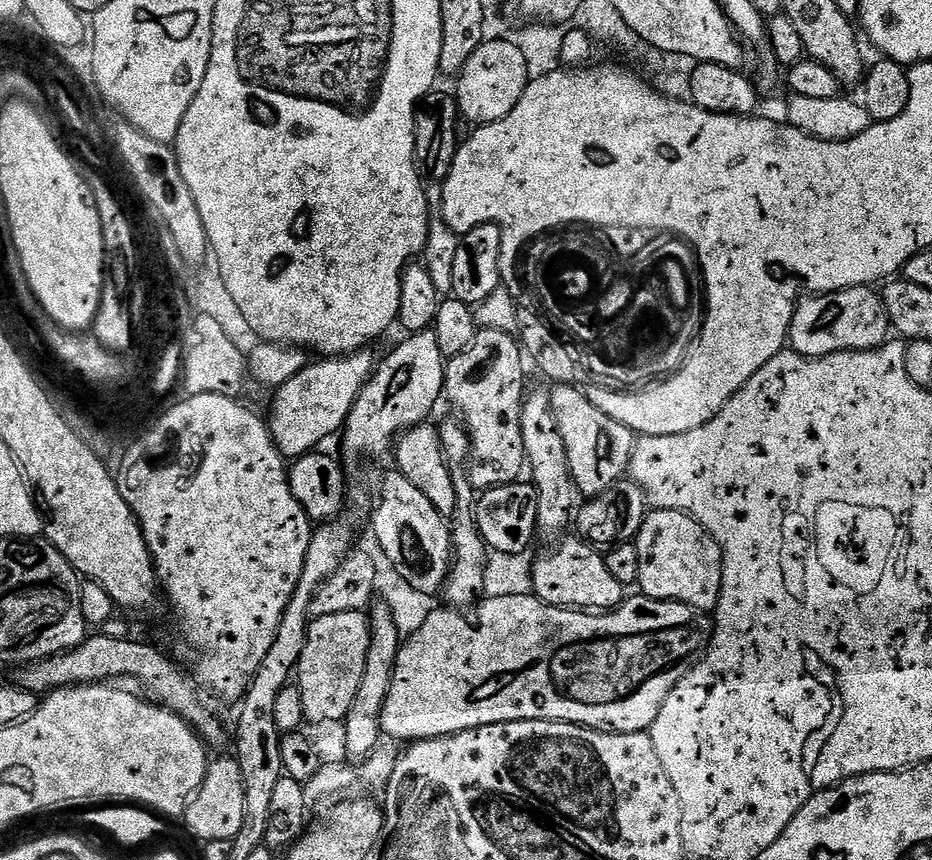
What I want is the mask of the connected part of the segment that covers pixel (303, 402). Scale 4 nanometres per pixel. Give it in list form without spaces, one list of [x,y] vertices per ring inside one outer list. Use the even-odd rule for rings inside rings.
[[[361,350],[350,352],[347,356],[329,356],[310,362],[290,382],[286,382],[281,388],[275,389],[272,400],[272,409],[266,415],[268,429],[272,431],[272,440],[280,447],[280,452],[286,458],[305,456],[307,452],[317,451],[323,440],[328,440],[332,435],[339,433],[348,421],[350,410],[358,398],[358,394],[366,386],[368,379],[378,367],[377,357],[371,356],[371,351]]]

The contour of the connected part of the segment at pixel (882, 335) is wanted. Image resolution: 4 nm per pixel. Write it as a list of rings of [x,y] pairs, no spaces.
[[[875,287],[843,288],[837,292],[808,294],[797,303],[790,322],[788,344],[803,356],[829,356],[835,352],[861,352],[881,348],[890,339],[888,311]]]

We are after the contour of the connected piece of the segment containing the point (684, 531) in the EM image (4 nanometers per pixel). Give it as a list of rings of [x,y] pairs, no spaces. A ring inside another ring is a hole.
[[[678,510],[649,511],[635,538],[638,550],[638,588],[655,600],[673,600],[711,613],[722,590],[722,550],[716,539],[694,518]]]

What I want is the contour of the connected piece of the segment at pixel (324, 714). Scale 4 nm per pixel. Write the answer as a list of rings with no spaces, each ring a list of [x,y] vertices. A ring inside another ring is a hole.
[[[363,611],[328,614],[315,618],[308,626],[308,641],[302,650],[300,663],[294,669],[295,679],[302,694],[302,710],[307,723],[323,722],[327,719],[344,721],[358,698],[358,686],[362,686],[362,674],[366,674],[366,656],[372,645],[372,621]]]

